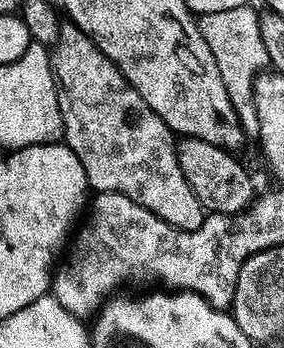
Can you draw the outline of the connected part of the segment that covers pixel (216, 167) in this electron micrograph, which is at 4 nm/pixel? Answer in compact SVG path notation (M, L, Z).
M191 140L180 141L177 149L179 164L183 166L183 178L195 190L199 202L203 202L206 213L219 216L240 216L249 211L254 199L253 180L249 172L237 161L238 157L232 152L226 152L219 146L211 146L211 142Z

